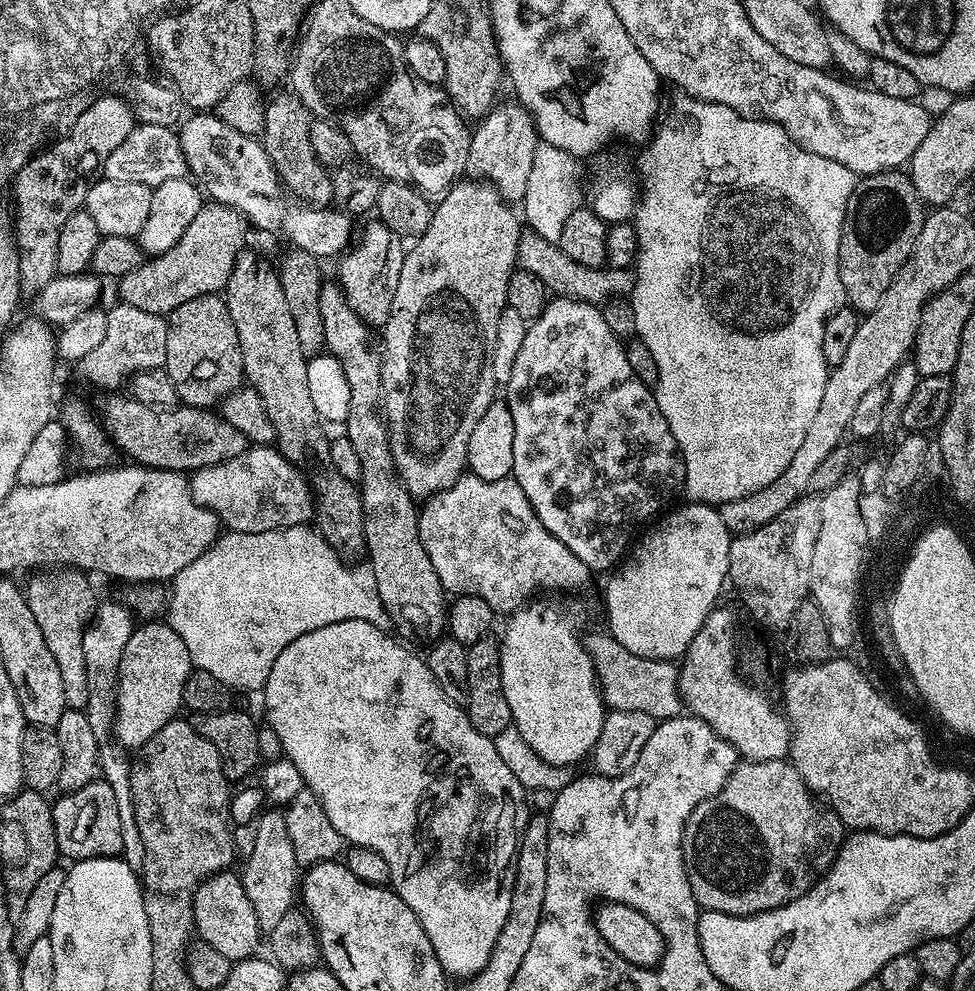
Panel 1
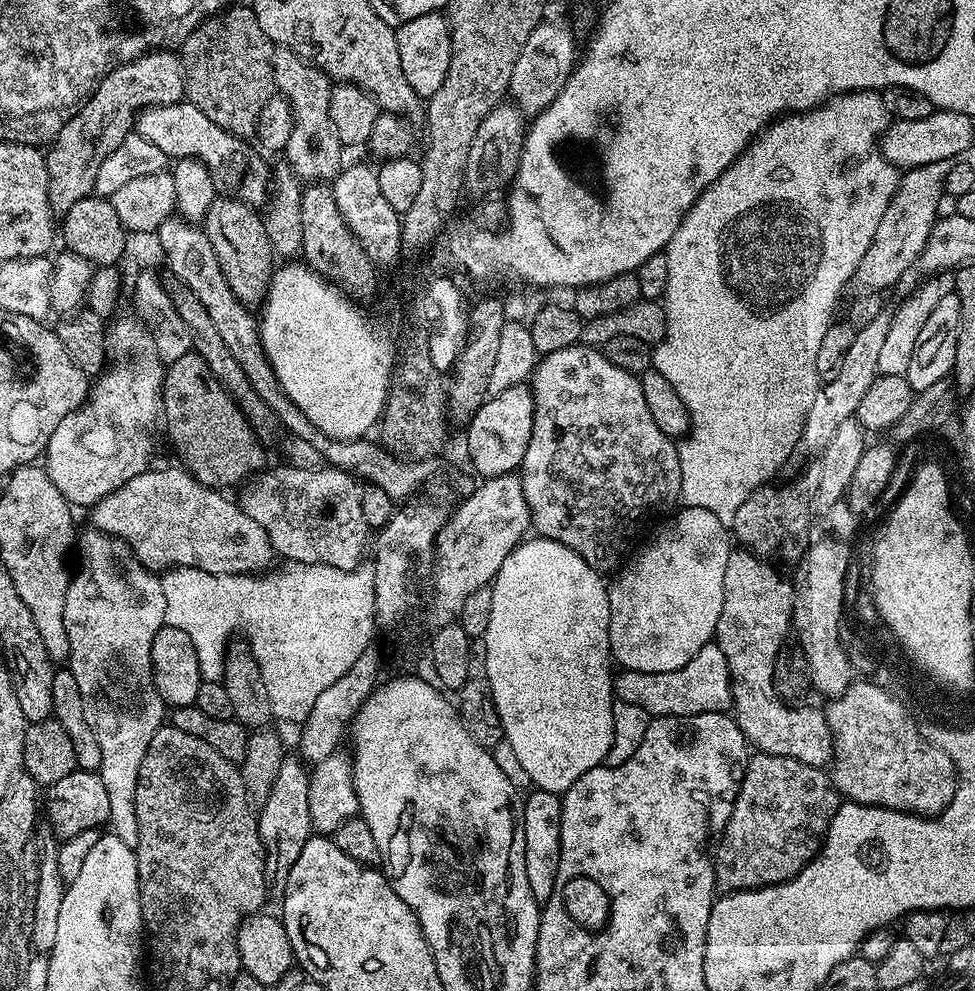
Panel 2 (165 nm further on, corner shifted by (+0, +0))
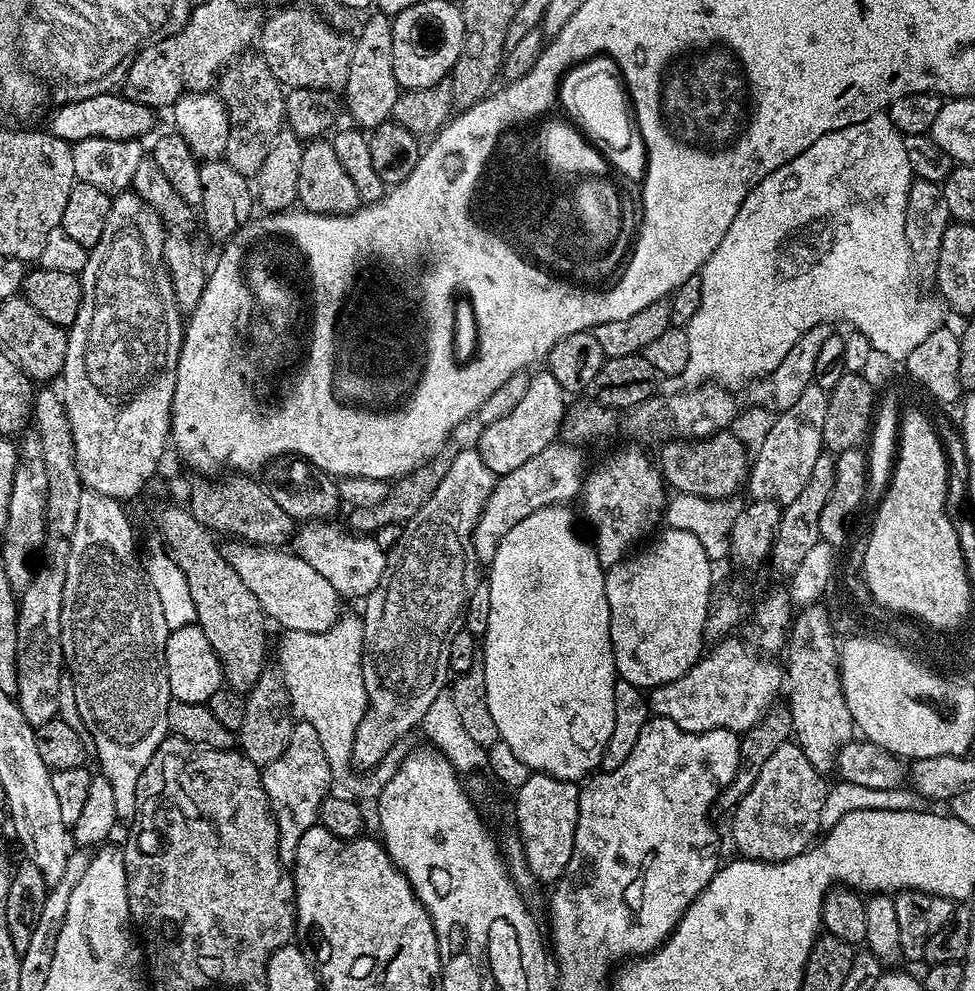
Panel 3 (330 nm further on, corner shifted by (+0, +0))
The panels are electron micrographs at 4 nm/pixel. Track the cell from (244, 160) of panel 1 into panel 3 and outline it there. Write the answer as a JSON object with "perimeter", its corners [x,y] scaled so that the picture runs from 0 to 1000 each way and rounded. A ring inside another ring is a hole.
{"perimeter":[[[103,93],[96,99],[84,99],[84,103],[72,103],[62,109],[52,110],[47,129],[53,136],[71,143],[88,139],[144,141],[159,127],[160,117],[157,110],[143,105],[139,101],[133,101],[126,95]]]}

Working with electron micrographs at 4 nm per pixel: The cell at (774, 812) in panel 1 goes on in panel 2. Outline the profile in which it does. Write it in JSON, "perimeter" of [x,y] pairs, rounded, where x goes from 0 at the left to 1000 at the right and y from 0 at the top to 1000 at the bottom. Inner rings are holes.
{"perimeter":[[[785,759],[772,762],[772,764],[772,767],[770,764],[766,768],[765,774],[758,784],[753,817],[747,821],[745,834],[737,841],[738,849],[736,849],[737,844],[733,849],[733,852],[735,852],[734,856],[732,855],[732,892],[735,897],[743,896],[738,898],[742,898],[744,901],[764,900],[770,896],[788,896],[792,892],[801,892],[807,888],[813,888],[836,866],[837,861],[841,859],[841,854],[845,851],[845,843],[849,841],[849,835],[859,814],[859,800],[853,794],[850,780],[845,775],[832,775],[830,771],[824,771],[814,765],[795,763],[794,761],[786,761]]]}

